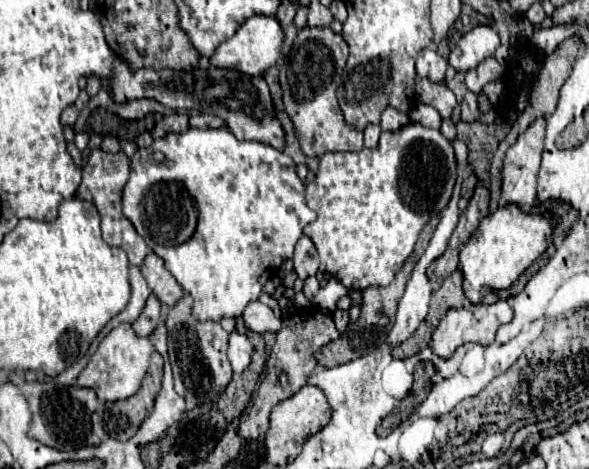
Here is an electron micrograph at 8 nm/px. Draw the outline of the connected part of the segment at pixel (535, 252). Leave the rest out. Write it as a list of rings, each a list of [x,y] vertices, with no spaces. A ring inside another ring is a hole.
[[[514,204],[498,208],[494,214],[488,214],[478,230],[470,236],[470,240],[460,250],[460,270],[464,274],[464,294],[470,304],[478,304],[482,296],[490,290],[510,288],[514,280],[538,258],[546,252],[548,240],[552,236],[550,222],[542,216],[522,214]]]

